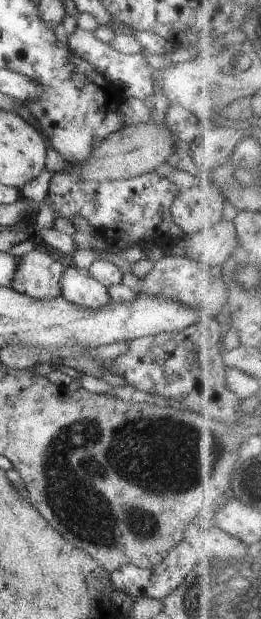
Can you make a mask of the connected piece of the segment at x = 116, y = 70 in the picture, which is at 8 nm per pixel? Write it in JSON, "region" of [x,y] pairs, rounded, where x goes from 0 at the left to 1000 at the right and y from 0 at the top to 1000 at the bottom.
{"region":[[[299,42],[257,60],[261,79],[295,90],[322,94],[341,103],[352,103],[372,113],[398,118],[402,124],[425,131],[433,141],[464,147],[471,160],[513,158],[582,171],[590,134],[582,132],[586,110],[548,87],[471,87],[441,81],[418,69],[379,63],[364,53],[318,50]]]}

